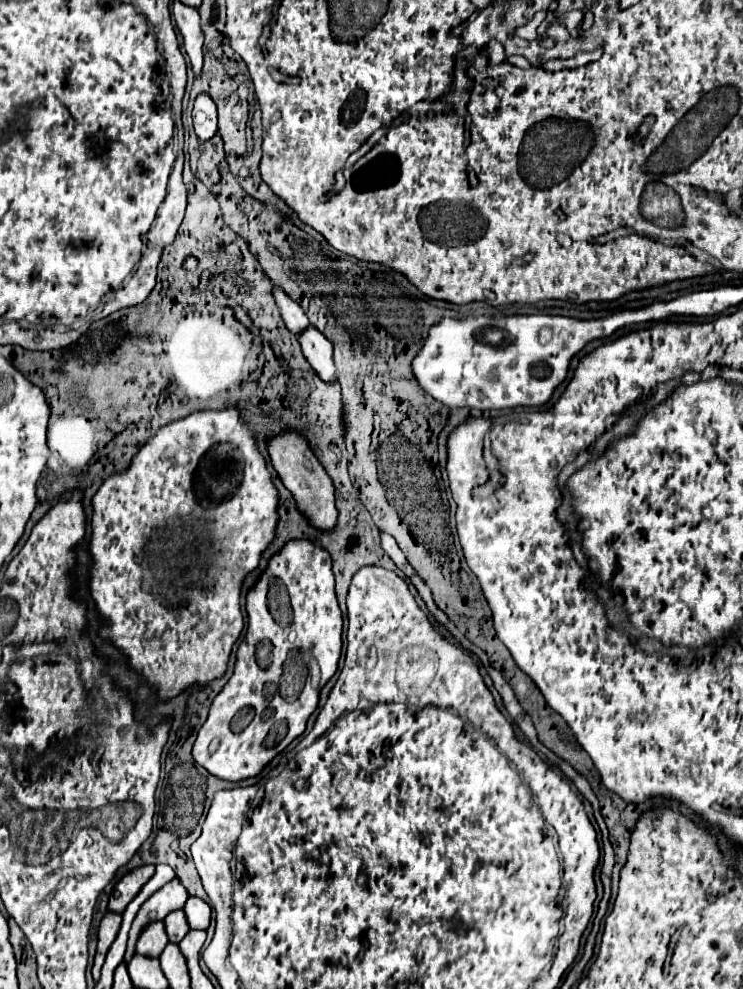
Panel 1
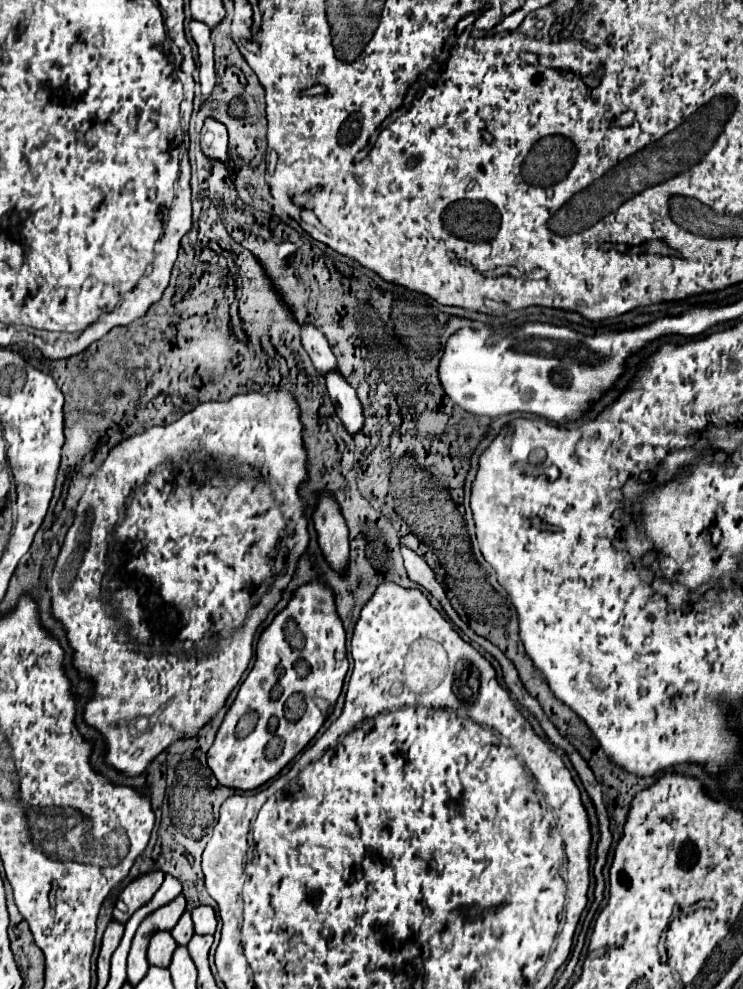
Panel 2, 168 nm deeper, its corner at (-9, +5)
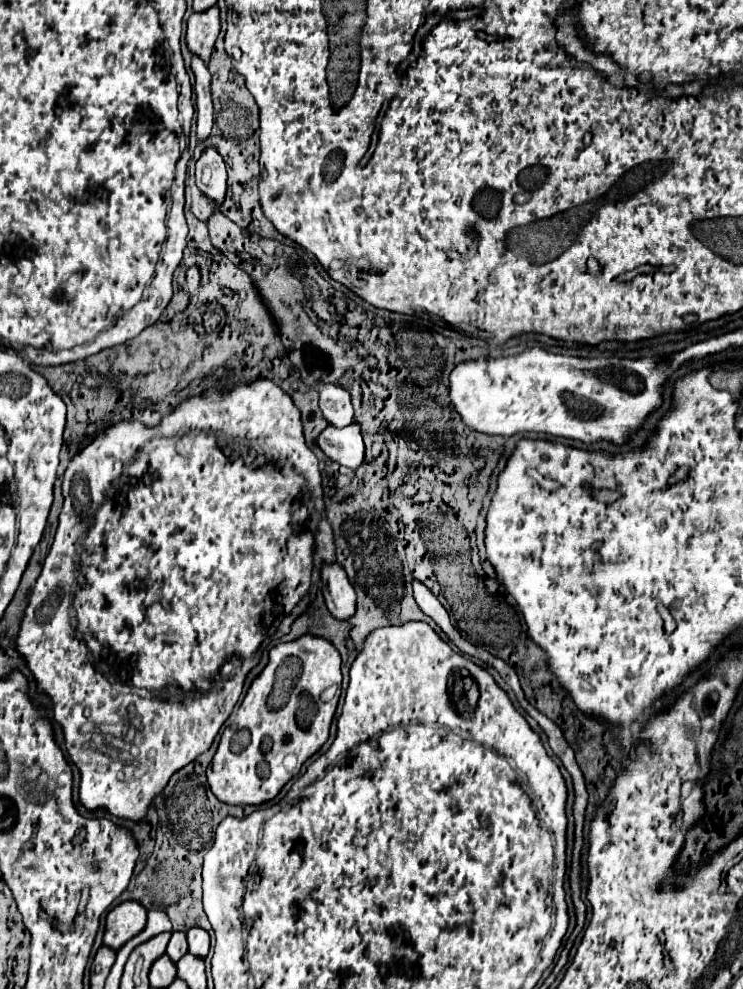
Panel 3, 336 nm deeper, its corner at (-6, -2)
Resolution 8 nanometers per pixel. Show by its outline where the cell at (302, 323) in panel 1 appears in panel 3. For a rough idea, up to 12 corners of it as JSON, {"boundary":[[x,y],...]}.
{"boundary":[[319,383],[319,405],[329,425],[355,423],[351,395]]}

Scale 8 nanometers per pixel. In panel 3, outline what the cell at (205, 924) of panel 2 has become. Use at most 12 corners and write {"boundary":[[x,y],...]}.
{"boundary":[[201,927],[187,931],[189,953],[207,957],[209,935]]}

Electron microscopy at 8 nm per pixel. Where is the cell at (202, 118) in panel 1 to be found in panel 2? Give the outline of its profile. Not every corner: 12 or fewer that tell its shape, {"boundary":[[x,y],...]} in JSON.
{"boundary":[[208,116],[200,144],[208,158],[228,160],[228,132]]}

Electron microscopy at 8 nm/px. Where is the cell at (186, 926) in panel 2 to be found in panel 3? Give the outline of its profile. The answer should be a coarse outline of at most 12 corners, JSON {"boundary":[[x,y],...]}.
{"boundary":[[181,931],[171,933],[167,955],[173,963],[187,953],[187,939]]}

